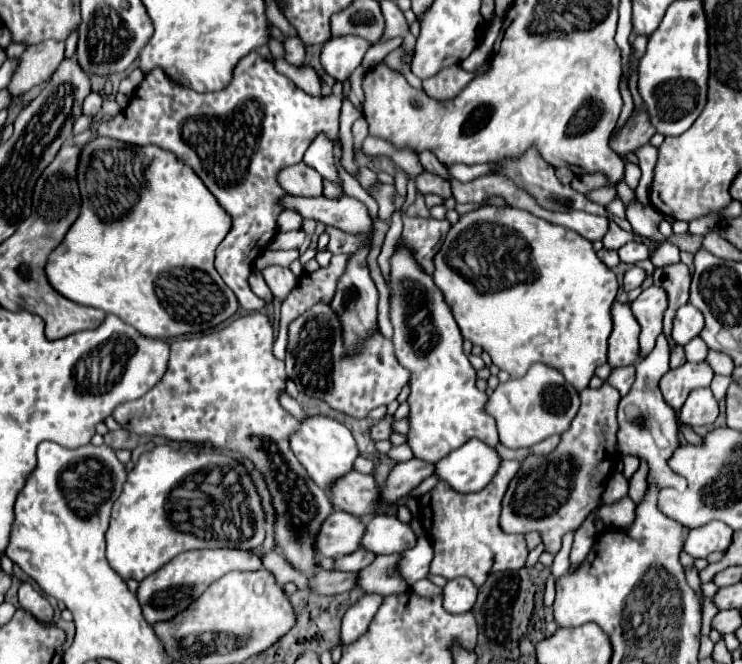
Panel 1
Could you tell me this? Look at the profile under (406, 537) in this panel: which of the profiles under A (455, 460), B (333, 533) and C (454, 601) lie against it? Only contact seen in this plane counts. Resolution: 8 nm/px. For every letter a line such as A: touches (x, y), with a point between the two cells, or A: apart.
A: apart
B: touches (362, 534)
C: apart

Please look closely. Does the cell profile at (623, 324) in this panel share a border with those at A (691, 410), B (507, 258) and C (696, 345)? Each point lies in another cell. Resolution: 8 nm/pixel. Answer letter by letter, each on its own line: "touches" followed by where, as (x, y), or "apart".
A: apart
B: touches (611, 331)
C: apart

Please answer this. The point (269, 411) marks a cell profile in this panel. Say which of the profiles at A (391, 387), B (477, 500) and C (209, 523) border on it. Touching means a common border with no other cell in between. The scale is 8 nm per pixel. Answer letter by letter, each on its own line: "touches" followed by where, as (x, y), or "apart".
A: touches (285, 369)
B: apart
C: touches (223, 450)

